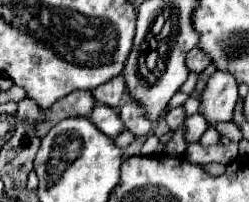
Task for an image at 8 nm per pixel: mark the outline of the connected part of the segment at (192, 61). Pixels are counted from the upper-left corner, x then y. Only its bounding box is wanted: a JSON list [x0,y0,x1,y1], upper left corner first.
[185,48,211,74]

